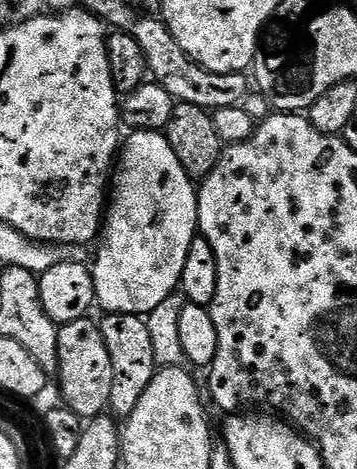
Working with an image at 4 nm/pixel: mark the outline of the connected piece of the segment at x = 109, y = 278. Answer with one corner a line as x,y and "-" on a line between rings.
134,130
133,135
124,140
123,146
119,151
119,158
115,163
115,170
111,175
111,192
113,196
109,199
109,212
103,215
103,230
99,235
99,244
101,248
97,251
97,260
91,263
93,272
93,288
97,294
96,302
102,307
102,312
115,315
132,315
134,317
148,316
148,311
153,311
156,307
161,307
169,299
172,291
176,292
181,286
181,274
183,265
187,262
187,253
191,249
194,239
198,238
199,228
197,226
197,193
198,188
194,180
189,178
183,165
179,165
179,157
175,157
175,149
171,149
169,140
165,138
160,131
138,131

